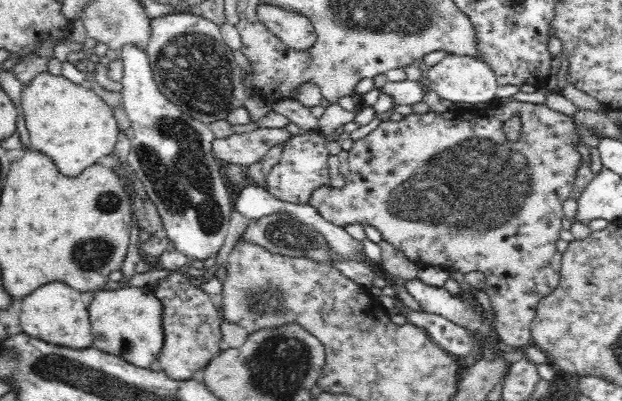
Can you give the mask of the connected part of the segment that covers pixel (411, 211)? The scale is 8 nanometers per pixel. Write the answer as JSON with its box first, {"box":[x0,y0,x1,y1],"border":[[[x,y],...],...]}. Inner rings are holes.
{"box":[308,99,582,349],"border":[[[510,99],[500,105],[490,105],[486,110],[482,109],[482,112],[460,111],[460,114],[453,114],[449,111],[443,113],[434,111],[428,113],[414,112],[411,115],[404,116],[401,121],[382,120],[378,124],[378,128],[374,128],[370,134],[355,140],[352,148],[347,151],[351,174],[346,179],[346,186],[344,188],[333,188],[331,185],[322,186],[322,188],[314,190],[308,204],[316,209],[320,217],[336,226],[343,227],[356,223],[374,226],[380,231],[385,242],[392,244],[419,266],[439,266],[462,272],[462,274],[472,272],[472,270],[484,272],[485,284],[495,316],[494,325],[502,344],[509,349],[526,348],[533,344],[530,329],[537,314],[538,302],[544,296],[552,294],[560,283],[561,257],[563,254],[560,253],[556,244],[561,239],[560,230],[563,229],[562,219],[565,216],[563,214],[563,203],[570,199],[570,193],[572,193],[580,164],[582,164],[582,156],[576,147],[578,142],[580,142],[580,135],[576,133],[573,118],[550,109],[545,103],[533,104]],[[518,112],[521,118],[521,136],[518,142],[512,142],[506,137],[502,126]]]}

